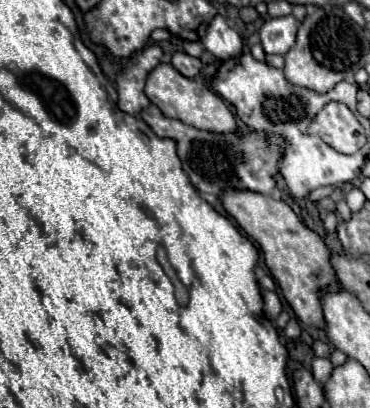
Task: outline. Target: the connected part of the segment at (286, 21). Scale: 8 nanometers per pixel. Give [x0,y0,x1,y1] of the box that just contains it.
[259,16,297,56]

